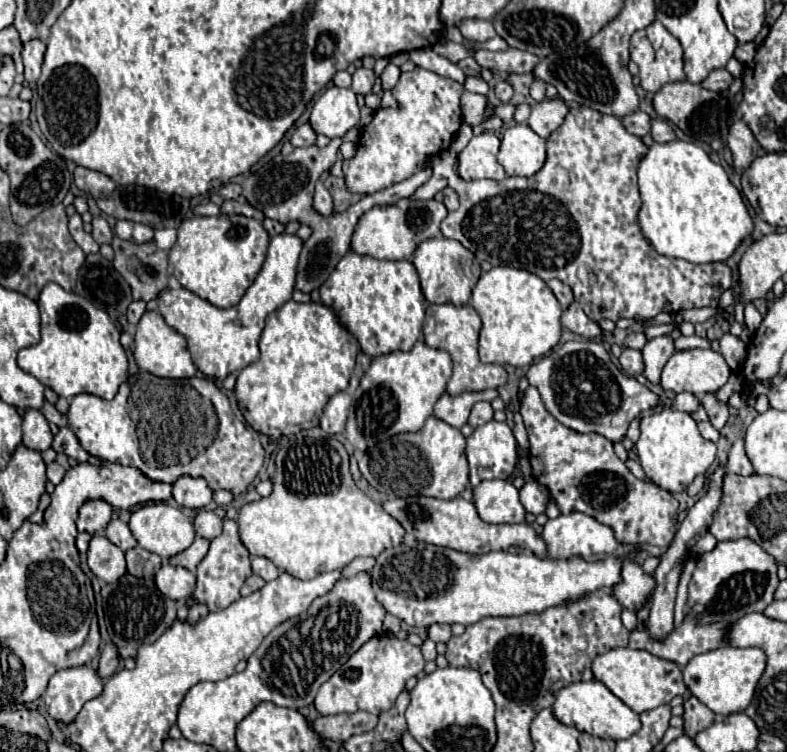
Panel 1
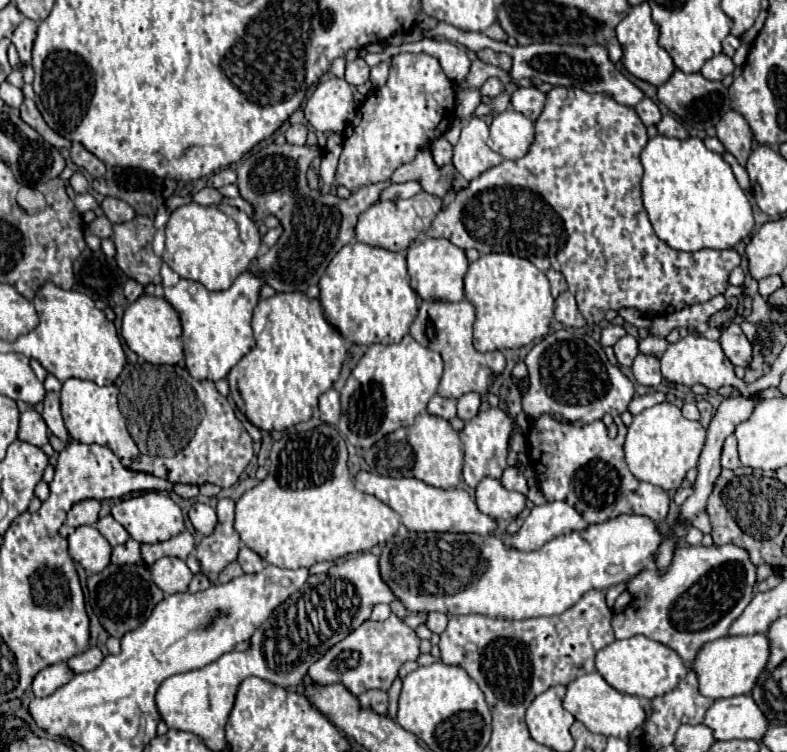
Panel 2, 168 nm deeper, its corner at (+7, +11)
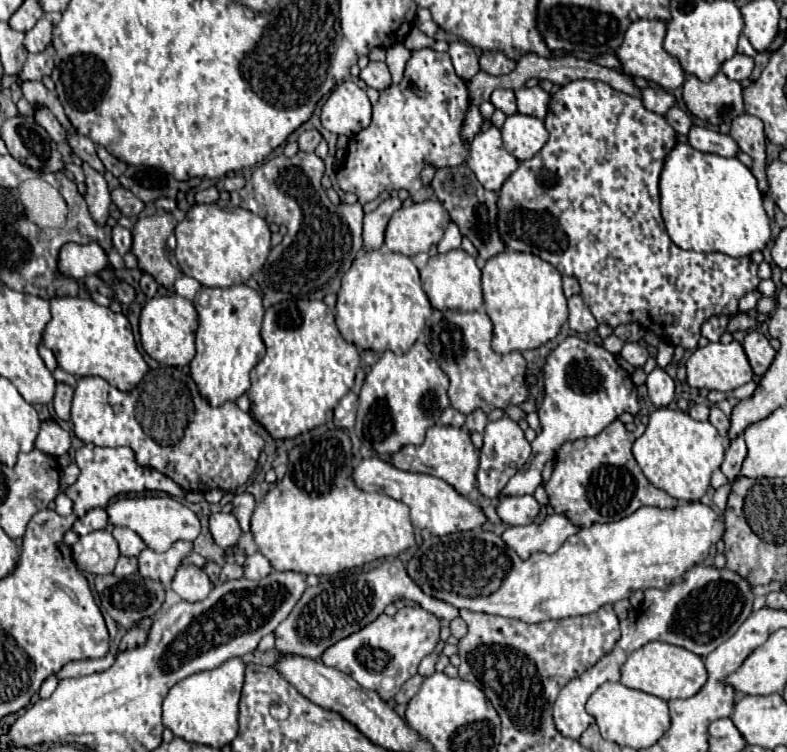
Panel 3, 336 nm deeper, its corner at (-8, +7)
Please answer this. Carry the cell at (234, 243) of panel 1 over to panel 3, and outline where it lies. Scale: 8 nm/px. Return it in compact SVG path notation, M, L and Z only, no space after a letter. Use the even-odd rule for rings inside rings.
M193 205L187 217L175 227L177 247L175 257L179 269L183 265L183 275L197 279L205 287L231 287L247 283L255 271L259 271L271 251L271 231L269 225L255 213L245 209L221 209L219 205Z

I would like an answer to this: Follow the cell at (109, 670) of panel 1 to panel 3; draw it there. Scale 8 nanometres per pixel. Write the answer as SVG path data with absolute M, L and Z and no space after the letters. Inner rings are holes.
M107 653L107 655L101 657L101 659L81 659L81 661L71 661L71 663L67 663L67 665L57 673L57 677L59 677L59 679L65 679L65 677L93 675L93 673L105 671L105 669L111 667L113 663L115 663L115 655L111 655L111 653Z

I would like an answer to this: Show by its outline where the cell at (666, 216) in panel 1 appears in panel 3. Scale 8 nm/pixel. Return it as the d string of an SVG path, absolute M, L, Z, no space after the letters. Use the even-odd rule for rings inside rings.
M677 143L665 157L665 165L659 181L661 213L671 241L681 249L691 251L719 251L731 257L743 257L753 251L761 251L771 237L771 221L763 209L763 197L753 173L737 157L721 157L715 153L703 153L691 145Z

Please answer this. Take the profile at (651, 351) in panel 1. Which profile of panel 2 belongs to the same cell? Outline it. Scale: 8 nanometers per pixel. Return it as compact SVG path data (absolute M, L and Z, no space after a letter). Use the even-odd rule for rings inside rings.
M638 355L632 363L632 373L636 383L644 387L656 387L662 383L660 361L656 359L656 355Z

